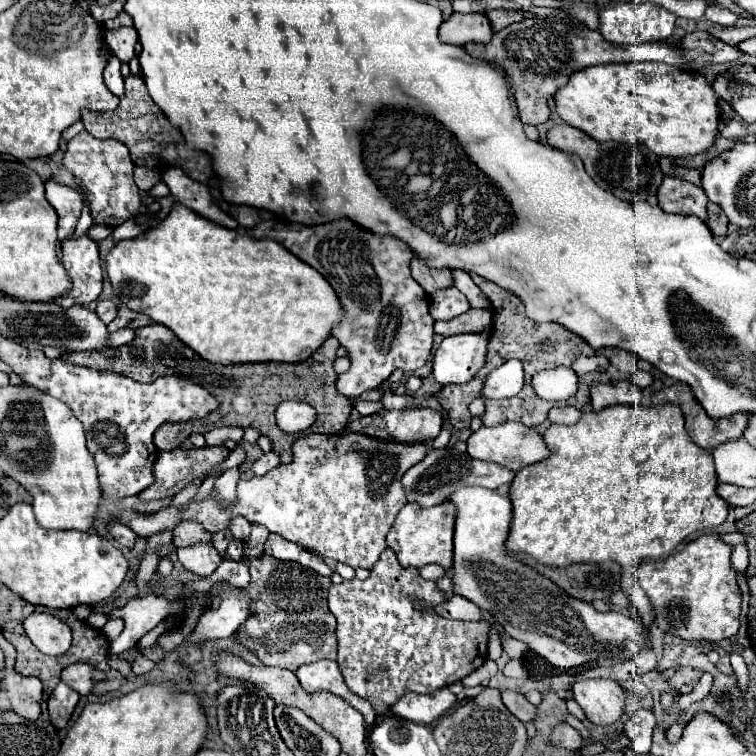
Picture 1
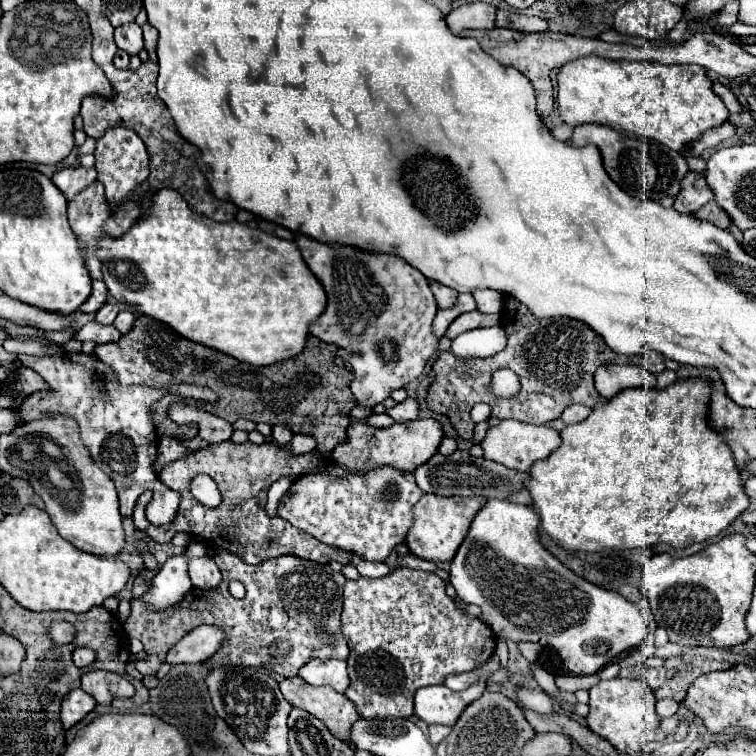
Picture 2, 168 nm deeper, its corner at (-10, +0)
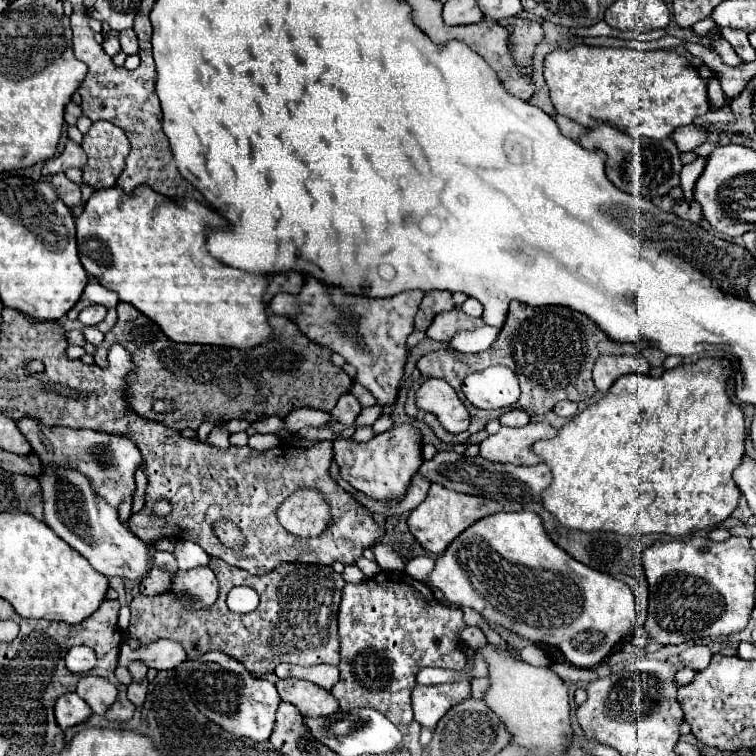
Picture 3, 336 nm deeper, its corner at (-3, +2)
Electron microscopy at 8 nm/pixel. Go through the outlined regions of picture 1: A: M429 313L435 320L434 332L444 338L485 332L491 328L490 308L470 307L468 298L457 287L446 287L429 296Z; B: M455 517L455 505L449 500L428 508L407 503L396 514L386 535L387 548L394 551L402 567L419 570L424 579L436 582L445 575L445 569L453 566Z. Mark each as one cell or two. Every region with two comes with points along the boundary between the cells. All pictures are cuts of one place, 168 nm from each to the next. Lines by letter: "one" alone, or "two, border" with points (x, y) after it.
A: two, border (470, 308), (449, 318), (435, 320)
B: two, border (418, 569), (430, 563), (439, 564), (444, 569)

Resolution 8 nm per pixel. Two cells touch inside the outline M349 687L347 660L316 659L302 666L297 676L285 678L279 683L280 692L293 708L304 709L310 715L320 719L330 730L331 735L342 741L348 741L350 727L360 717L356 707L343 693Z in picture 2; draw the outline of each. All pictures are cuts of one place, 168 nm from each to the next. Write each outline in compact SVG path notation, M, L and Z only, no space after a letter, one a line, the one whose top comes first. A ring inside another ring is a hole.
M310 660L310 662L301 667L297 676L300 676L308 685L316 687L329 686L342 694L349 687L347 660Z
M300 676L285 678L279 688L293 708L304 709L320 719L338 739L349 740L350 727L360 716L346 695L329 686L308 685Z

